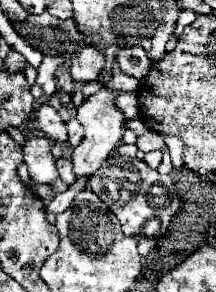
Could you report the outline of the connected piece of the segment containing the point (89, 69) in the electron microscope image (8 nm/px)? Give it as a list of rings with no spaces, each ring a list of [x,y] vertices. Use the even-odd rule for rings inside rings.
[[[87,45],[73,59],[71,77],[75,83],[89,83],[97,79],[97,75],[101,73],[101,67],[105,67],[105,57],[101,55],[101,51]]]

